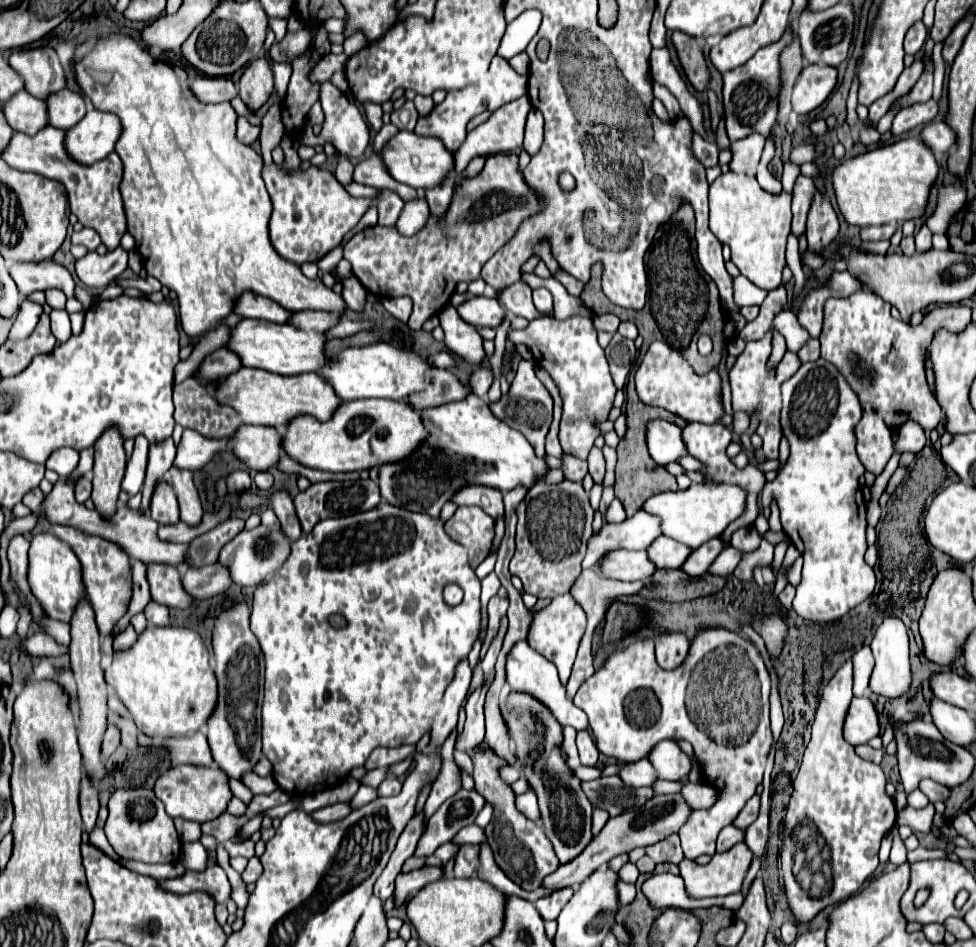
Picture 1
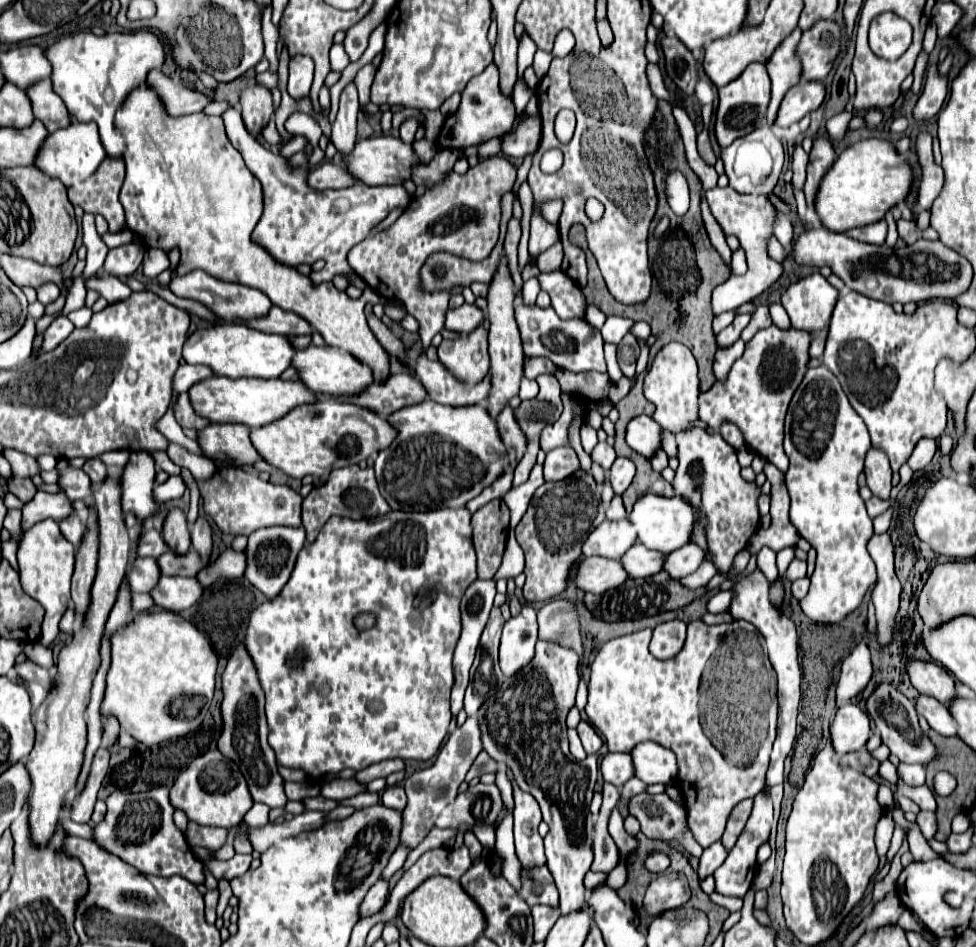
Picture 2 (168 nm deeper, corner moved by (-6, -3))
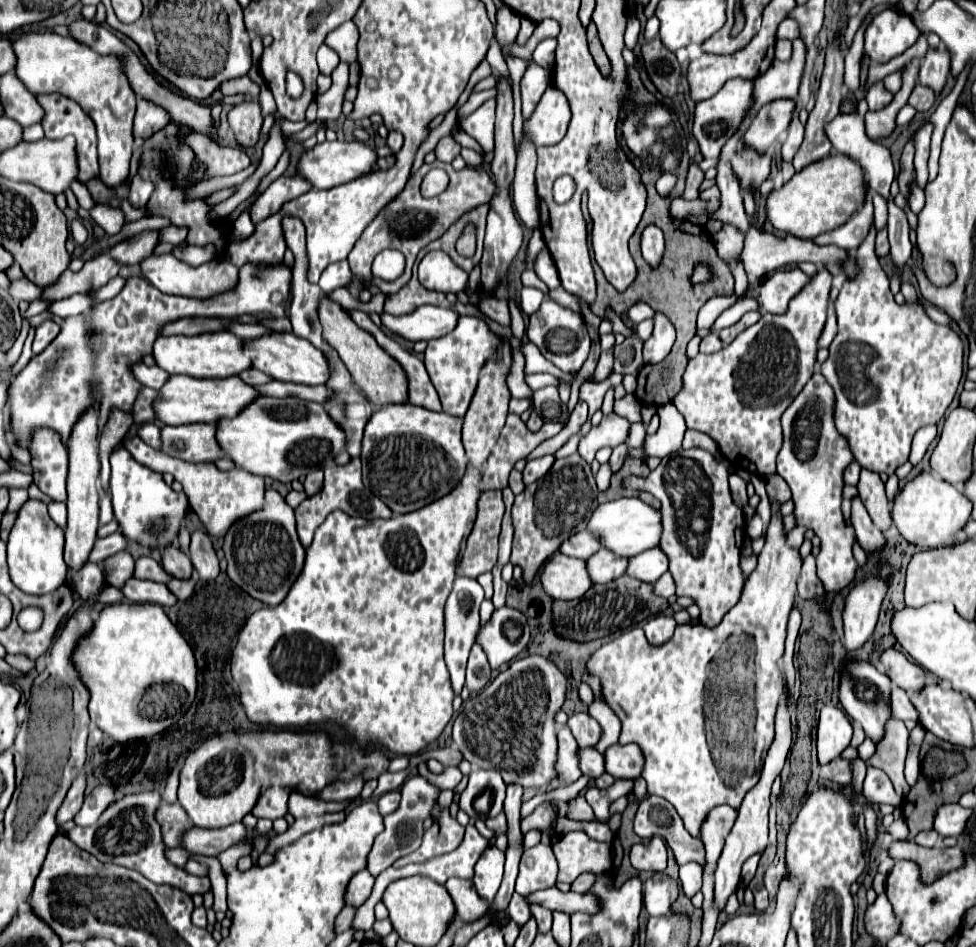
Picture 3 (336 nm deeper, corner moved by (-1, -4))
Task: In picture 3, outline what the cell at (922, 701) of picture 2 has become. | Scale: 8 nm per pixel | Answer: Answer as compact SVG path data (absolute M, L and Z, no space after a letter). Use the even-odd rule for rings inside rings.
M893 685L893 717L901 719L901 721L913 719L913 721L919 723L919 711L911 703L907 691L901 689L901 687L897 687L897 685Z

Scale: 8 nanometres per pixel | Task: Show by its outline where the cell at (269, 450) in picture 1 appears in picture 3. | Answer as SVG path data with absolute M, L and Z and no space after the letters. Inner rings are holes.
M191 423L179 427L169 425L161 429L161 439L163 439L161 451L191 463L217 461L225 457L225 451L217 443L215 435L217 435L217 425L213 423Z

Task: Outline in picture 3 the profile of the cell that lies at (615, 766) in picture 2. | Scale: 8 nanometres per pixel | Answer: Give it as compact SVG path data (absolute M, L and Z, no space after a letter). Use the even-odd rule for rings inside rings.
M593 747L581 749L581 771L583 775L591 775L593 779L601 777L605 773L605 757Z

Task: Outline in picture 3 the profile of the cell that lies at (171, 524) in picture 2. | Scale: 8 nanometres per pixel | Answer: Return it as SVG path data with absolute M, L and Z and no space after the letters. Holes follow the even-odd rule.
M177 541L163 547L161 563L163 563L163 569L167 573L171 573L173 577L191 577L191 573L193 573L193 565L191 565L189 557L181 551Z

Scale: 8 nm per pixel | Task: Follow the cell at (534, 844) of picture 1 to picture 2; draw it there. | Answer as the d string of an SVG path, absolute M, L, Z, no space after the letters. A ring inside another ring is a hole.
M546 866L522 870L520 894L528 906L536 906L536 904L544 904L550 908L558 906L558 890L556 890L550 870Z

